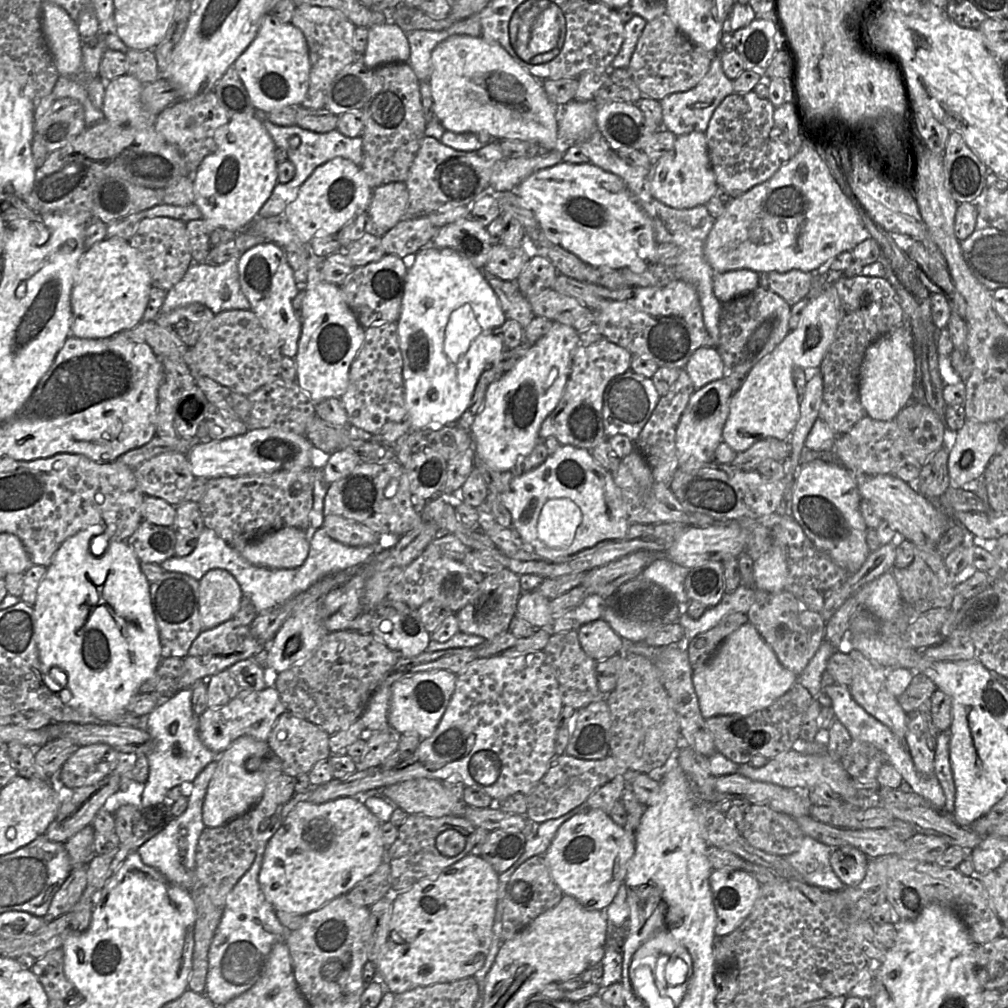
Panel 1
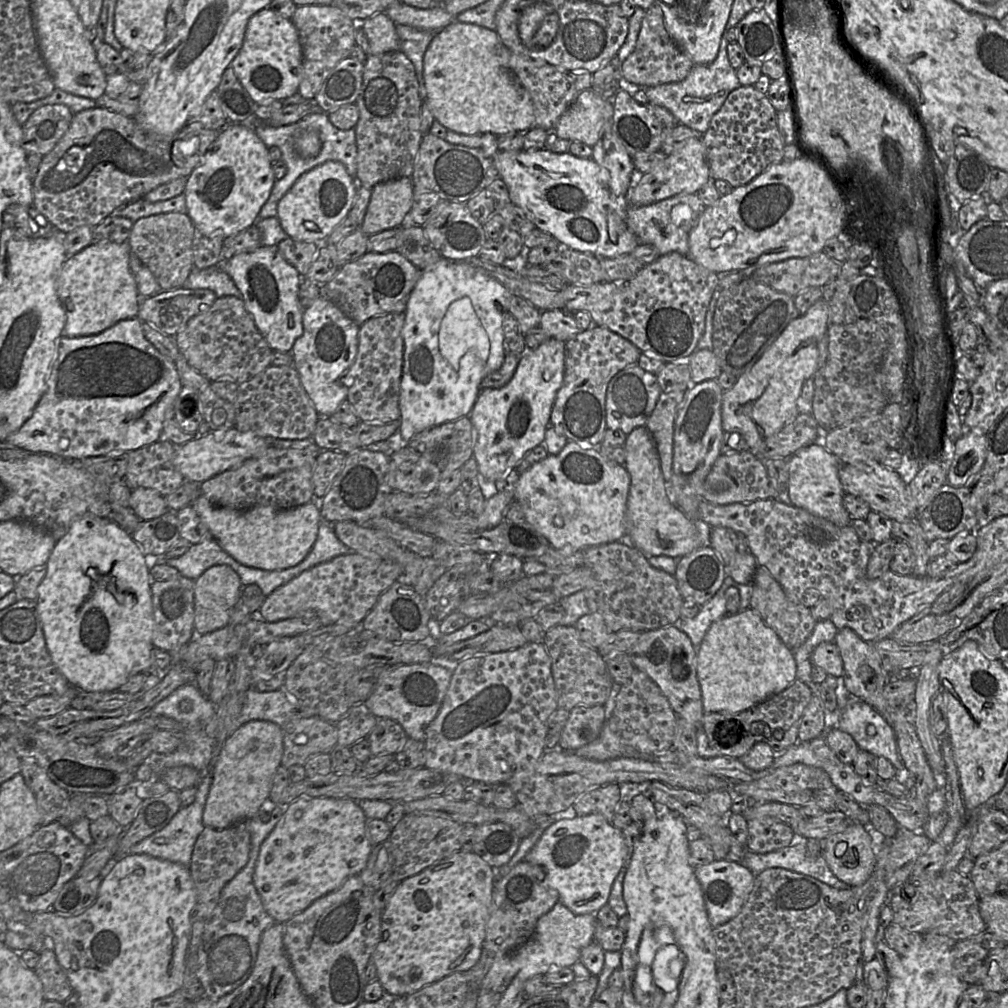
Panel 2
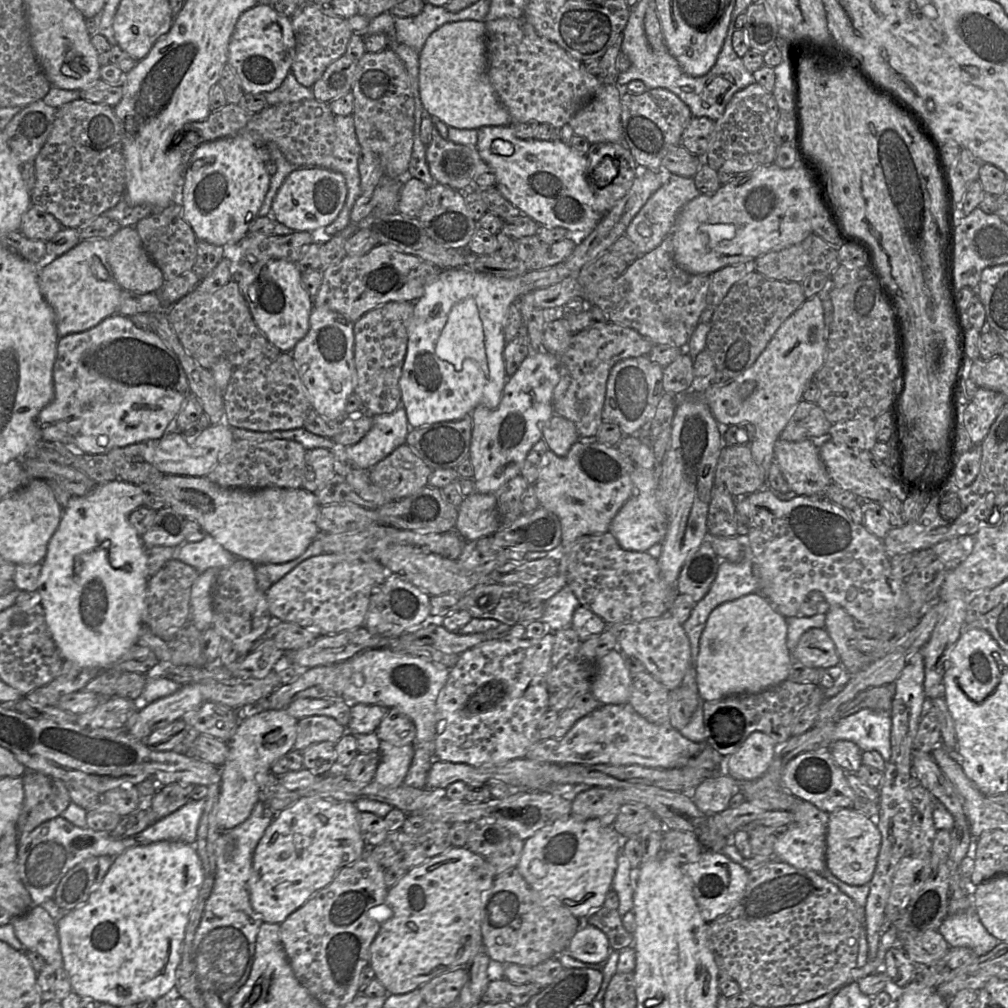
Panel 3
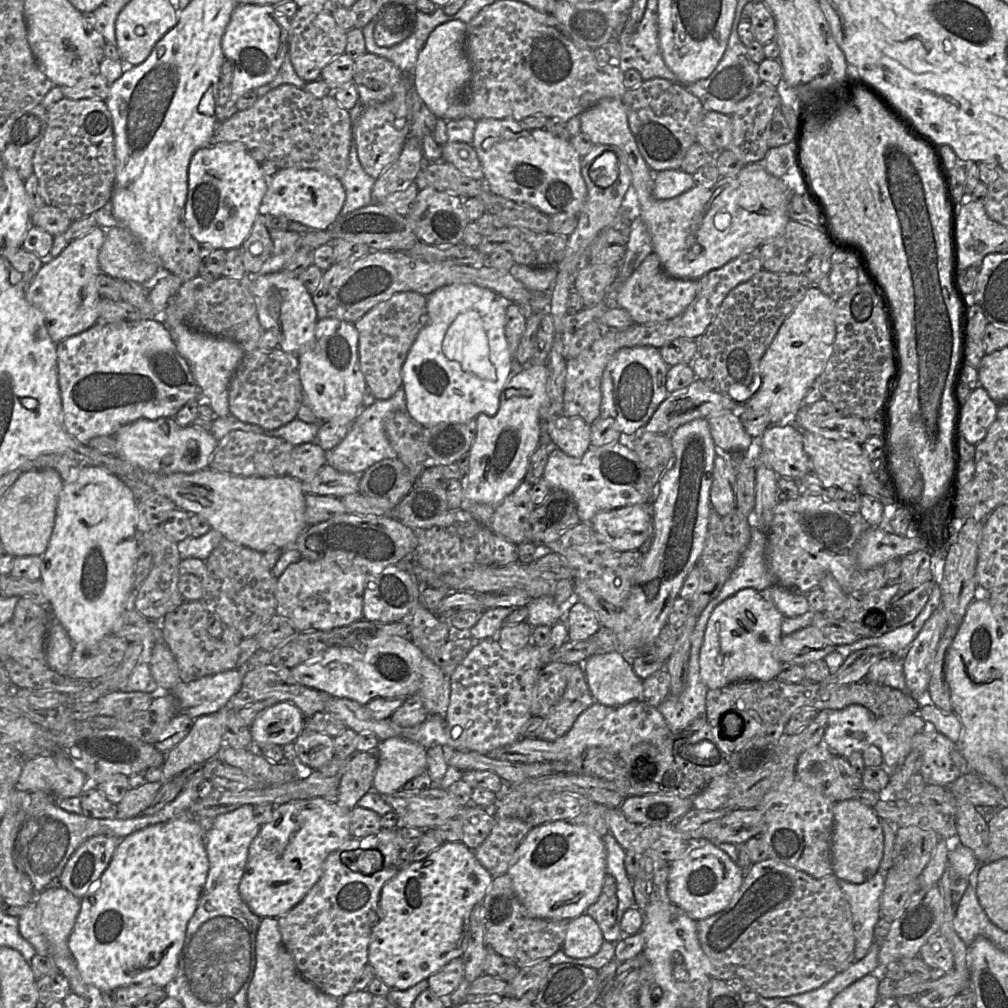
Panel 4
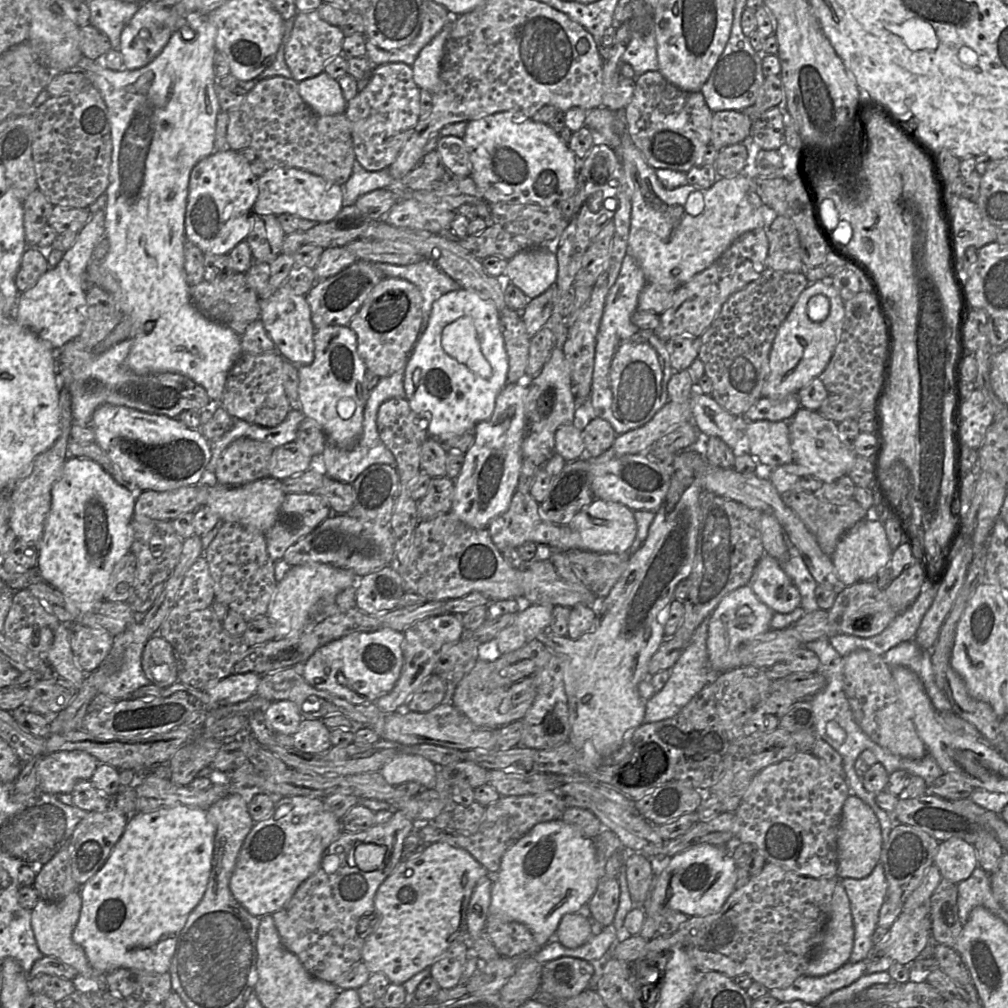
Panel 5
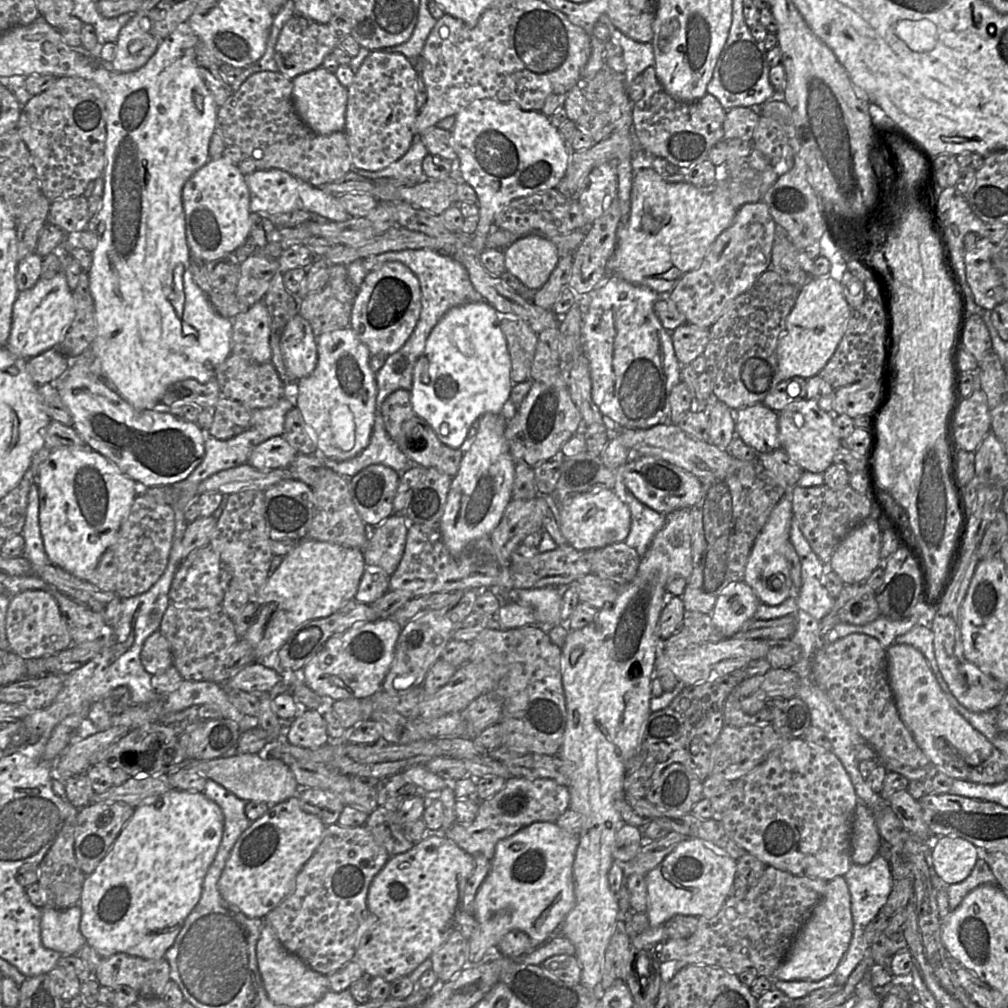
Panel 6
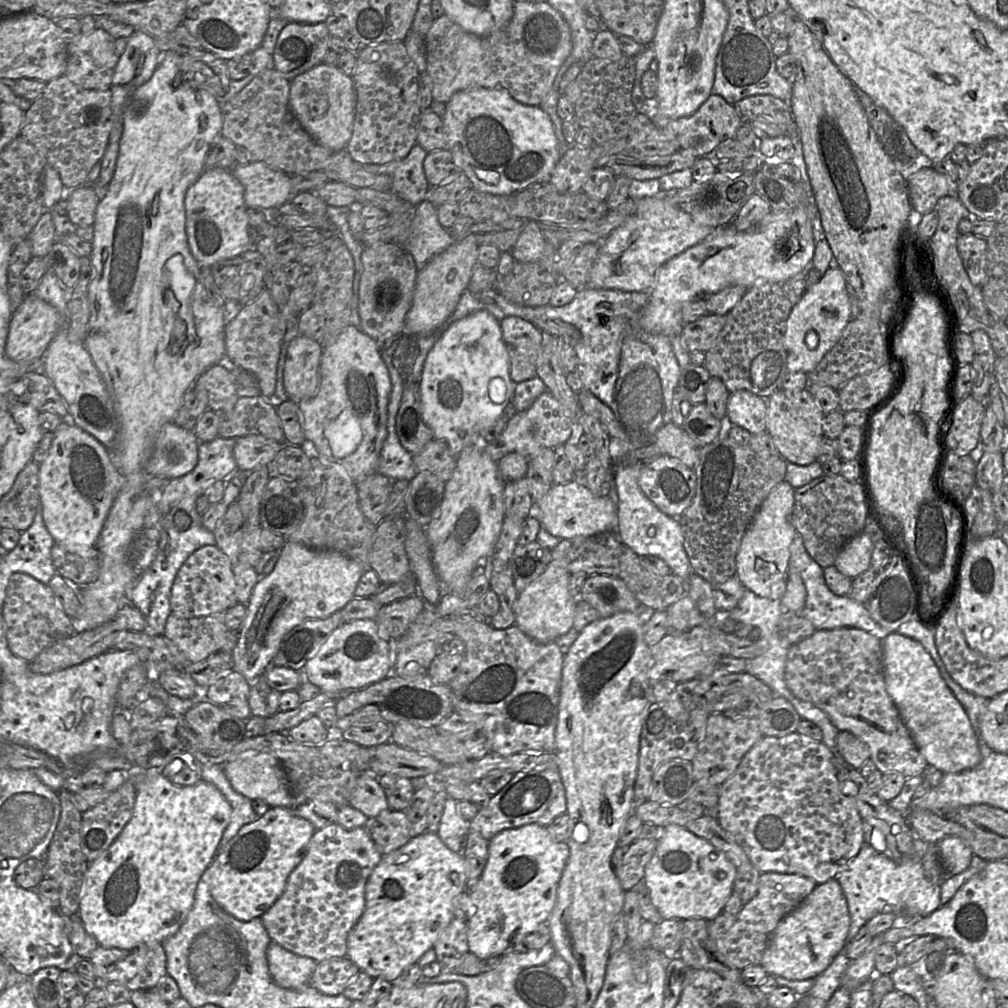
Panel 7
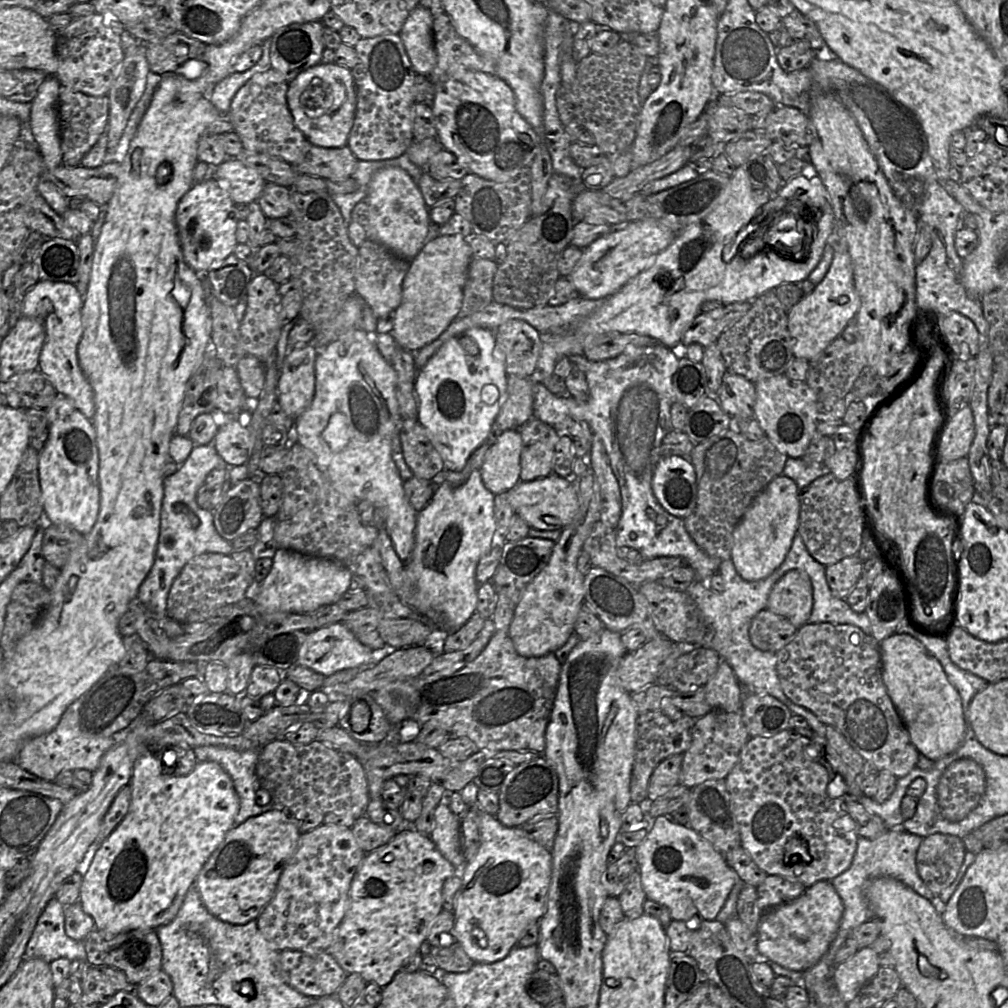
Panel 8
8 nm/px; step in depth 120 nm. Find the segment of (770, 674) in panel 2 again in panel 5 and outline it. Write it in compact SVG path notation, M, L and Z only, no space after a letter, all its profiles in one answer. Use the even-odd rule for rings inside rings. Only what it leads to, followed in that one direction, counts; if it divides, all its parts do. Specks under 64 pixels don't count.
M749 585L741 586L727 594L711 612L708 623L707 655L712 672L723 673L741 667L740 646L754 637L768 631L774 612L753 592Z

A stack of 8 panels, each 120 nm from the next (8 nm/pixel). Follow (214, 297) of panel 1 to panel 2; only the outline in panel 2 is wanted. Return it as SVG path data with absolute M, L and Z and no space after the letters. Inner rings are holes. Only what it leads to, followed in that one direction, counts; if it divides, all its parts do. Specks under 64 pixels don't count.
M217 266L205 269L193 268L182 287L187 289L209 289L217 298L234 296L242 299L240 290L230 275Z

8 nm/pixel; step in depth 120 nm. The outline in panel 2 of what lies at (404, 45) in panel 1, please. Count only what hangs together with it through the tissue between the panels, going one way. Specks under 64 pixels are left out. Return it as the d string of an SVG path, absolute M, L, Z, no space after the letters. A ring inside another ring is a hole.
M379 12L360 23L369 43L368 55L400 50L400 39L396 24L386 15Z

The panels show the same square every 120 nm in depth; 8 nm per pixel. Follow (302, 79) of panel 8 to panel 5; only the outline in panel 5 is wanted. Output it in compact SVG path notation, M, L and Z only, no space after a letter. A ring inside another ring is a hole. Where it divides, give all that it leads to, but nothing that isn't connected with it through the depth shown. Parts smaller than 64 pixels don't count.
M324 71L298 82L298 90L304 102L317 114L335 115L346 111L347 101L338 81Z

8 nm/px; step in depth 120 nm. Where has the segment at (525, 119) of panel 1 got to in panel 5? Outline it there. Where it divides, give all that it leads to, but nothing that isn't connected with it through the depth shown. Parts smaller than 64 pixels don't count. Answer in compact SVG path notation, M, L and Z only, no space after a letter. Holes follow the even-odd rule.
M451 20L418 53L412 67L413 79L420 89L433 93L439 83L446 41L451 31Z

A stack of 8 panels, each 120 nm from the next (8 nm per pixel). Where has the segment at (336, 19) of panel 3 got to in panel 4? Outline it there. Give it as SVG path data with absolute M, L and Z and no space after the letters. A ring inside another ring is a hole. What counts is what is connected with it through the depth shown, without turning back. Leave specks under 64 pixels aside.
M298 8L290 19L289 57L297 75L305 82L320 78L322 69L335 57L345 52L347 36L335 22L332 13Z

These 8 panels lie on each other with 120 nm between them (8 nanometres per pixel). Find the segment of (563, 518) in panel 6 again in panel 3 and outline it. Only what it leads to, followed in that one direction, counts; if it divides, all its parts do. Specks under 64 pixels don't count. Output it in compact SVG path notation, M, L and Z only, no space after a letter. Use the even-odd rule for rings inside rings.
M635 466L632 472L632 495L610 523L611 533L625 550L647 552L653 545L662 543L667 531L667 517L657 499L659 479L654 469Z

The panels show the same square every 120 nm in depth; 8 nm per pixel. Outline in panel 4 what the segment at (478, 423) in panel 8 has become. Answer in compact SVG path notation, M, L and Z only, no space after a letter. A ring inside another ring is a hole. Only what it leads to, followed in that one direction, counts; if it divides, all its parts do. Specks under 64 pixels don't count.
M449 284L427 298L428 323L421 328L402 367L408 414L422 426L467 423L481 414L494 416L503 387L515 371L515 362L505 336L506 306L510 303L496 292L474 284Z

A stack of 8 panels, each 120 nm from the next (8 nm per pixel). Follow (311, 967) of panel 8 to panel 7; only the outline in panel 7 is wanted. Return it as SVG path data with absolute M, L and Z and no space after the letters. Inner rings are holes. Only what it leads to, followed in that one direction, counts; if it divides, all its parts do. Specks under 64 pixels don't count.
M348 957L331 958L317 963L309 985L326 995L336 996L343 993L359 972Z

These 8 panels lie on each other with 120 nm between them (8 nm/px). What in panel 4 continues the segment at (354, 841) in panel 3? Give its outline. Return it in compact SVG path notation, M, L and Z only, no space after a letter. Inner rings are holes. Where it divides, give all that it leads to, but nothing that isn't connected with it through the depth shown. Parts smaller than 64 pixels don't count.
M322 797L295 800L274 808L271 821L261 826L249 847L247 864L239 884L241 897L257 916L279 918L304 899L319 880L328 854L351 837L348 811L339 806L336 799Z

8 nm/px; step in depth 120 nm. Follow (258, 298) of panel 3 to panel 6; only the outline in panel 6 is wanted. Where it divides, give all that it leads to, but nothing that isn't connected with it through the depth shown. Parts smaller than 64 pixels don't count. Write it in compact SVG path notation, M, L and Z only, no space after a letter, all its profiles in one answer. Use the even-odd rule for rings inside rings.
M296 314L281 335L281 350L288 373L294 381L309 376L318 360L317 337L302 316Z

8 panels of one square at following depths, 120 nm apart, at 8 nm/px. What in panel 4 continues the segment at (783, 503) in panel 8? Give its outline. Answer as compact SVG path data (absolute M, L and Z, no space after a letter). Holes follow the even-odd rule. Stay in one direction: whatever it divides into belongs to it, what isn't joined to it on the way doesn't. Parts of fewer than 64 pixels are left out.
M778 584L771 585L760 591L764 599L784 615L784 617L796 617L810 611L805 594L789 590Z

